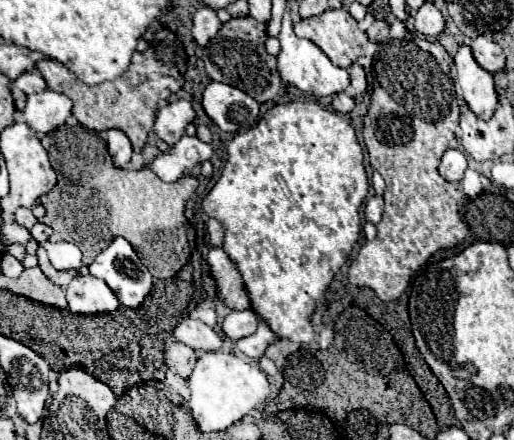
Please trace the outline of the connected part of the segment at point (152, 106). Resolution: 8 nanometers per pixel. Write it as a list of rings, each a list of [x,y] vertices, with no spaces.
[[[161,29],[145,53],[133,55],[129,69],[121,77],[113,81],[105,81],[101,85],[91,87],[81,83],[69,69],[65,69],[61,63],[51,59],[41,59],[35,67],[51,91],[61,91],[73,101],[71,113],[83,127],[93,131],[121,129],[131,139],[133,149],[139,153],[147,143],[145,131],[153,129],[157,103],[161,99],[167,99],[171,93],[177,93],[185,83],[181,69],[185,73],[187,55],[177,43],[175,33],[171,33],[169,29]]]

